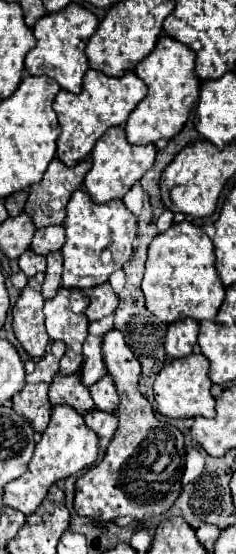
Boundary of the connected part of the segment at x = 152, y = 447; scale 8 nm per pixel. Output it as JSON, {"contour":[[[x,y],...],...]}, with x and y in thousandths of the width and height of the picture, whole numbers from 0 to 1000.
{"contour":[[[466,596],[441,603],[432,632],[458,675],[483,682],[500,700],[508,729],[492,744],[508,762],[441,827],[322,866],[314,921],[339,931],[373,931],[398,939],[458,942],[500,931],[551,931],[602,942],[712,924],[771,888],[771,856],[788,834],[780,787],[746,769],[669,758],[644,729],[585,704],[602,682],[593,653],[500,596]]]}

